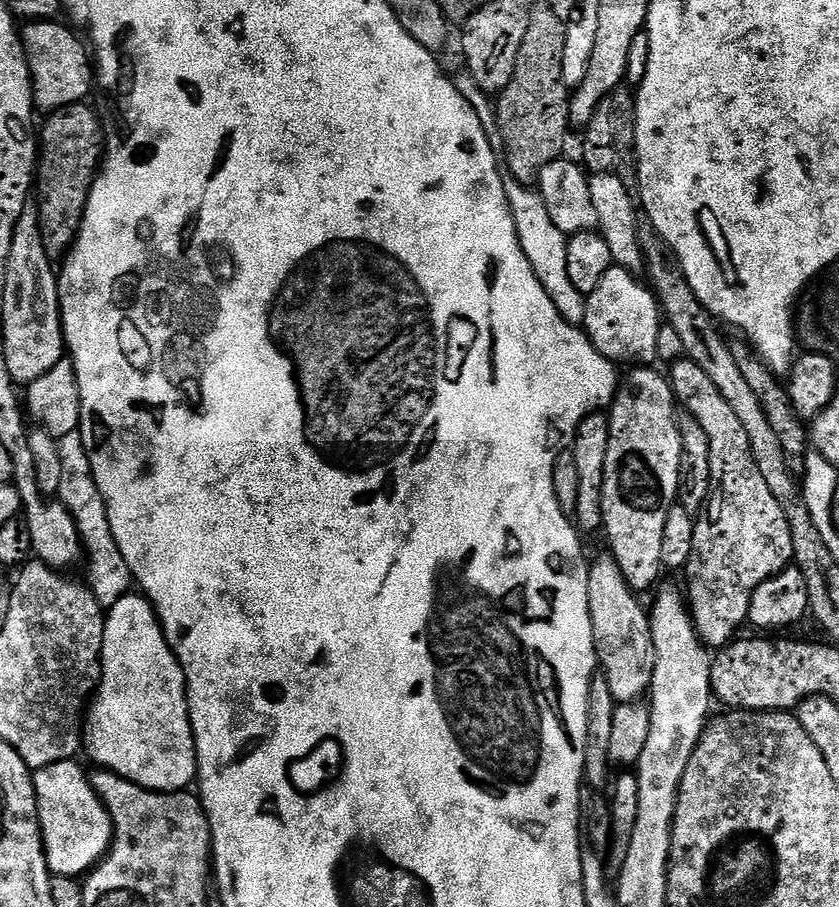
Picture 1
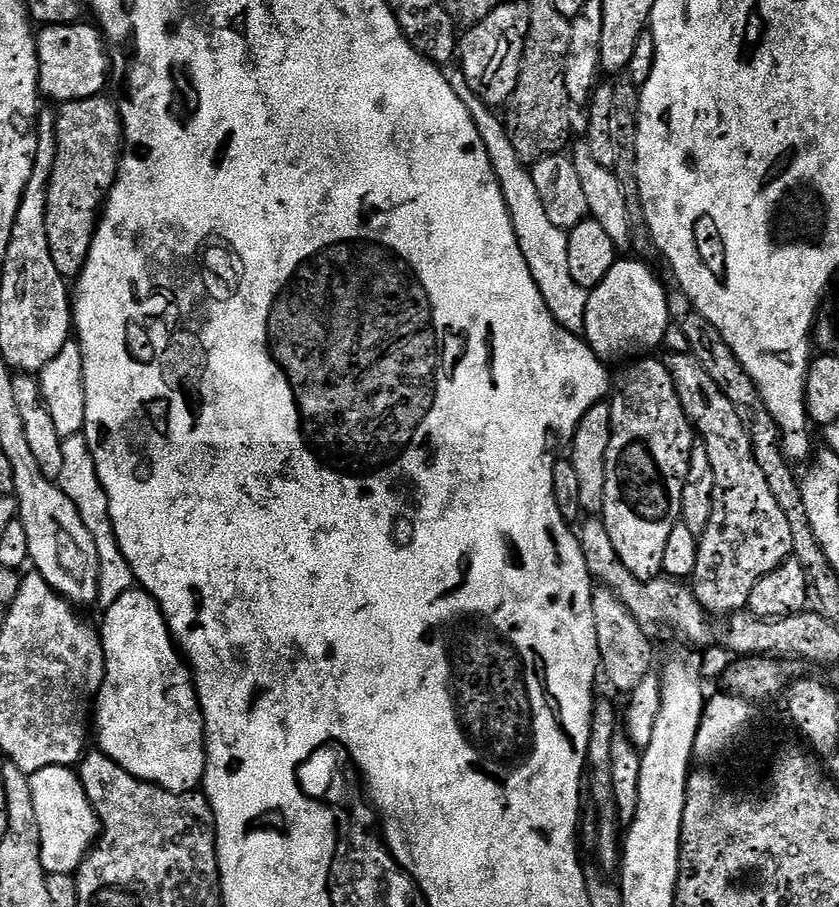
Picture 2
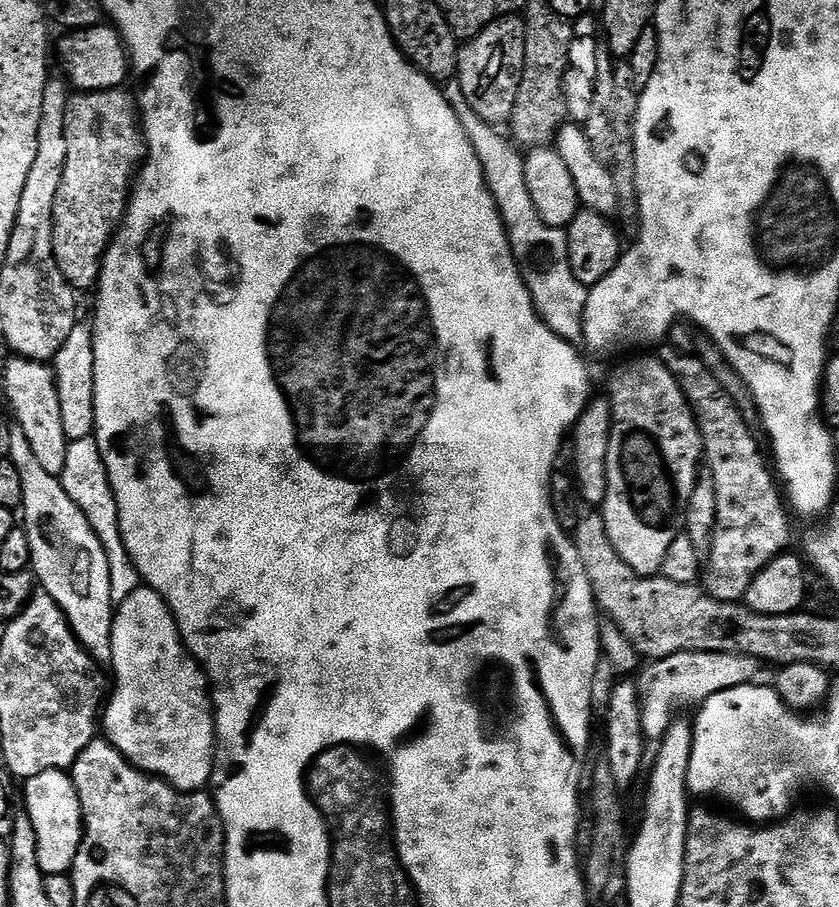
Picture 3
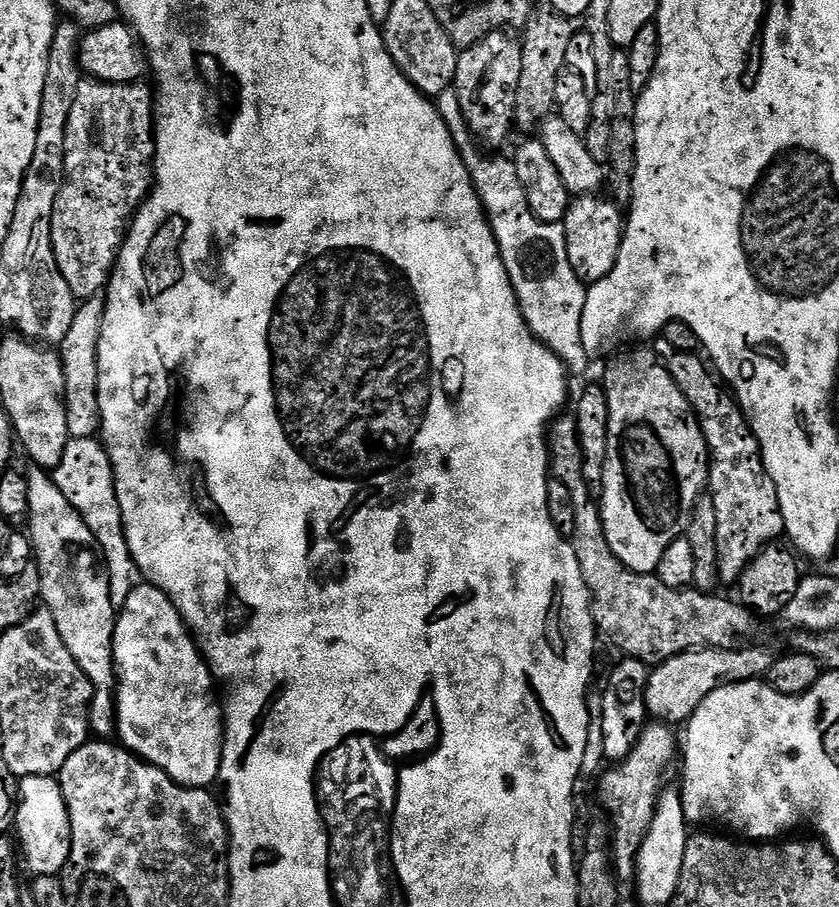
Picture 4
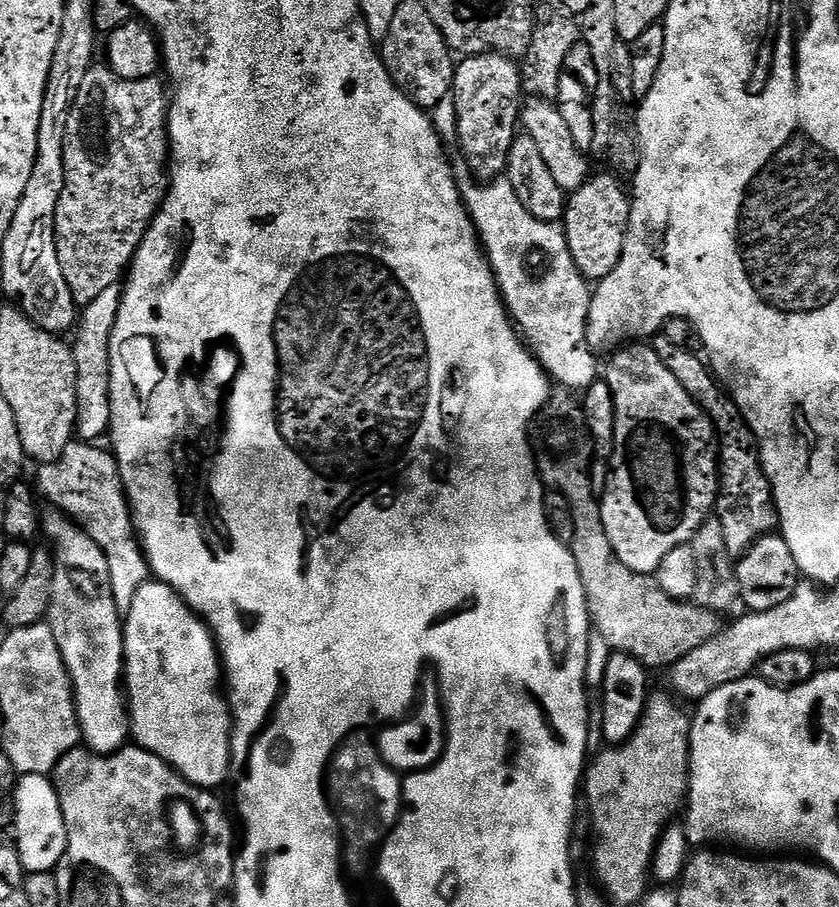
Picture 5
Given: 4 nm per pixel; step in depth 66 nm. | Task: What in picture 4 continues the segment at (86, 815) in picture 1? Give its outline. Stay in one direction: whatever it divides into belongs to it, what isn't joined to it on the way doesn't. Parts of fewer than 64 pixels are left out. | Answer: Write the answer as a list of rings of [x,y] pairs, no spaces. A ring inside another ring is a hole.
[[[26,776],[21,779],[14,832],[15,835],[20,835],[18,848],[22,853],[23,863],[24,860],[28,863],[32,876],[60,876],[63,873],[70,858],[72,835],[70,814],[60,789],[59,779],[50,776]]]

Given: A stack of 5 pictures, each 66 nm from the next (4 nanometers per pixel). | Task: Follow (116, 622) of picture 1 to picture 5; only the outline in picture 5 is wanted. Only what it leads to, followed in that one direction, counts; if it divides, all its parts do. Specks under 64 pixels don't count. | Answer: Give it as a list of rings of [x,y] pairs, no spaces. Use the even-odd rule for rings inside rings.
[[[150,578],[134,594],[123,621],[124,678],[130,736],[139,747],[158,754],[187,783],[219,789],[232,766],[232,710],[222,691],[222,661],[208,627],[169,584]]]

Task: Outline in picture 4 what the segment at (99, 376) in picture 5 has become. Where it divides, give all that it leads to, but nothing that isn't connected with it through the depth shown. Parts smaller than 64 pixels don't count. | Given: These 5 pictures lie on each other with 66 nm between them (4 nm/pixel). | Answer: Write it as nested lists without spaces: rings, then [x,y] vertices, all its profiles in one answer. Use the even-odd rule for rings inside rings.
[[[103,295],[92,296],[89,300],[79,301],[74,323],[66,338],[58,345],[60,361],[66,374],[66,426],[68,435],[73,440],[78,438],[93,439],[100,430],[100,407],[98,406],[98,338],[102,330],[104,317]]]

